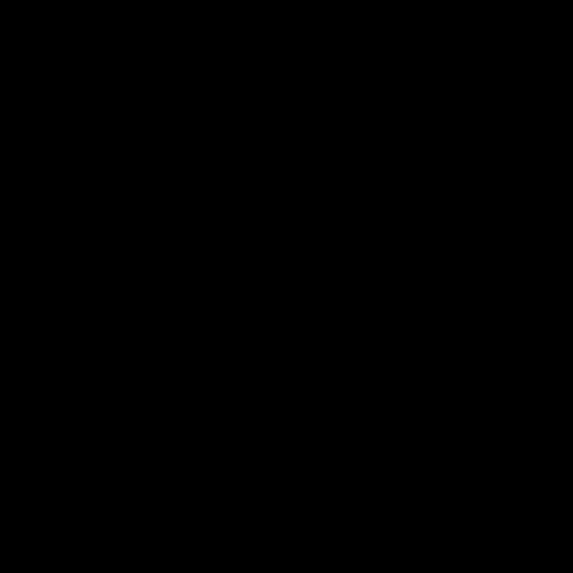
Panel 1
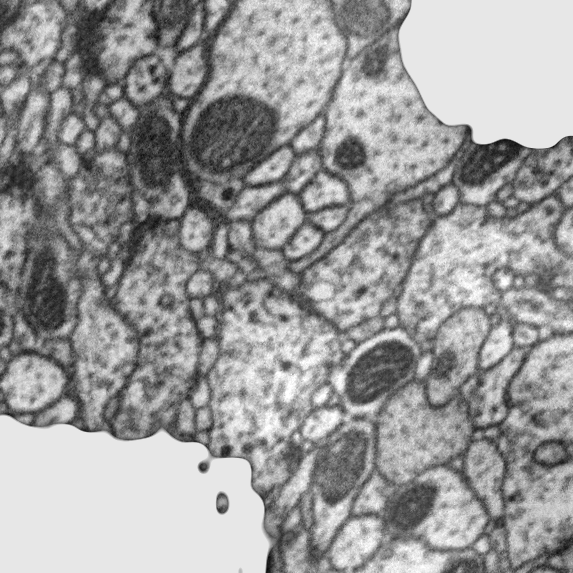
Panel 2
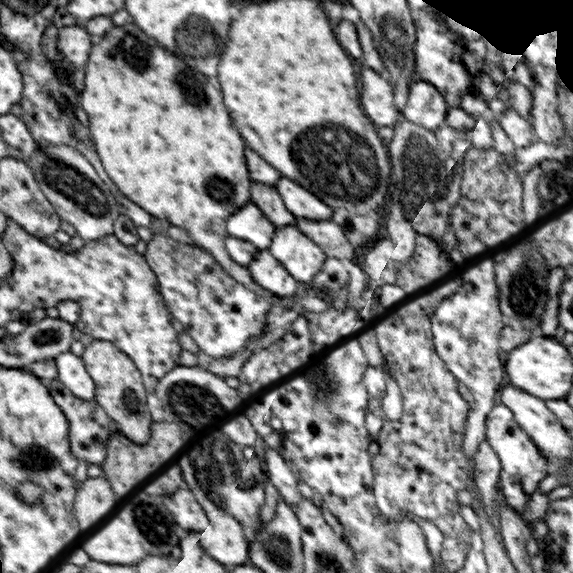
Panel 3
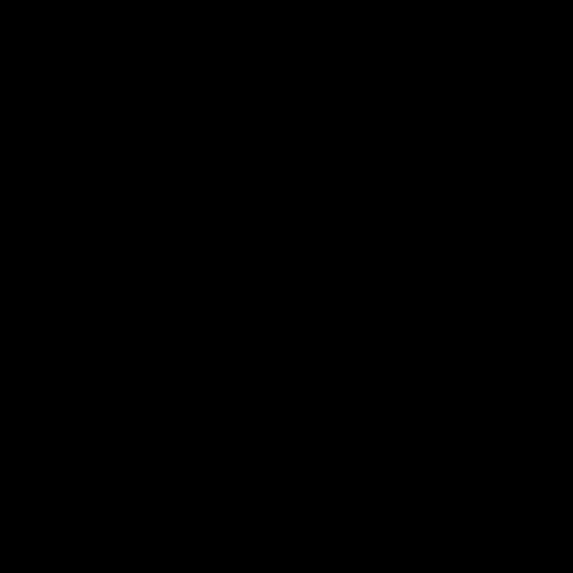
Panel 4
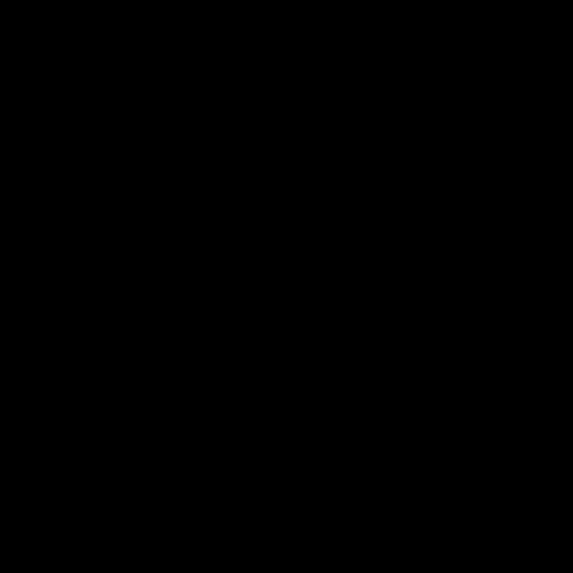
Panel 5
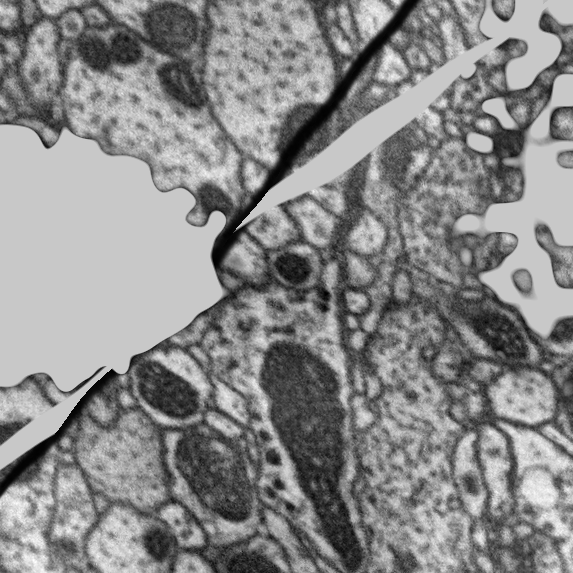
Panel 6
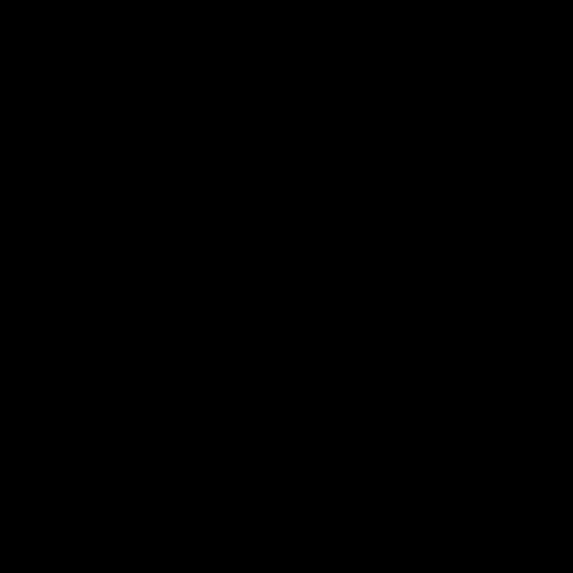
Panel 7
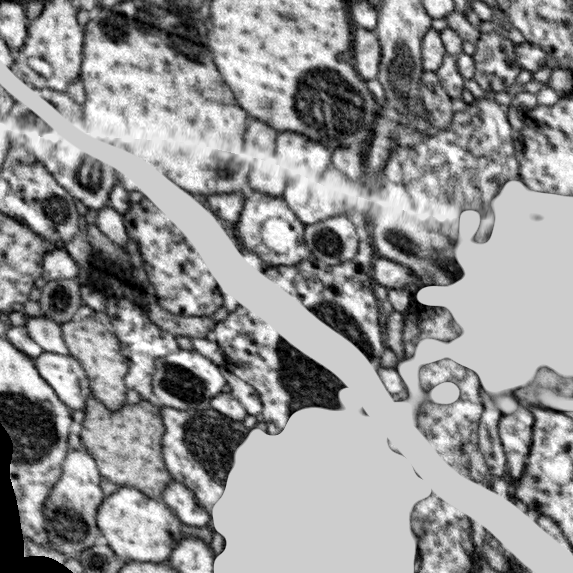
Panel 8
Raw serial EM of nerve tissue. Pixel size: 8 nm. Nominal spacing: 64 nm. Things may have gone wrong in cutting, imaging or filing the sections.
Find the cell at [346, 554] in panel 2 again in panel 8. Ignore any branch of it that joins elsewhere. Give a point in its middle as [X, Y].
[195, 559]

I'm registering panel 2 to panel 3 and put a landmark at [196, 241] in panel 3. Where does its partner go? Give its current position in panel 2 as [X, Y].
[377, 208]

